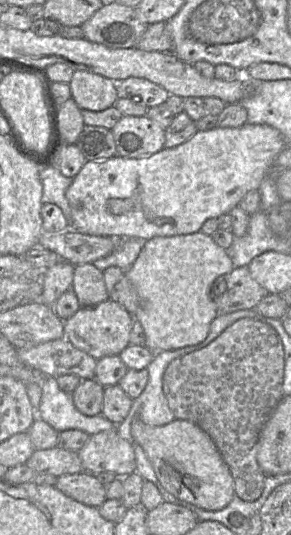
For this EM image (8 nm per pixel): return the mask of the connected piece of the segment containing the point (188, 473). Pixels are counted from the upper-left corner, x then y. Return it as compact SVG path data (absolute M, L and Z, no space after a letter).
M135 417L131 434L147 454L162 486L175 497L205 510L220 510L232 500L234 480L212 438L197 424L175 419L163 426L145 424Z

